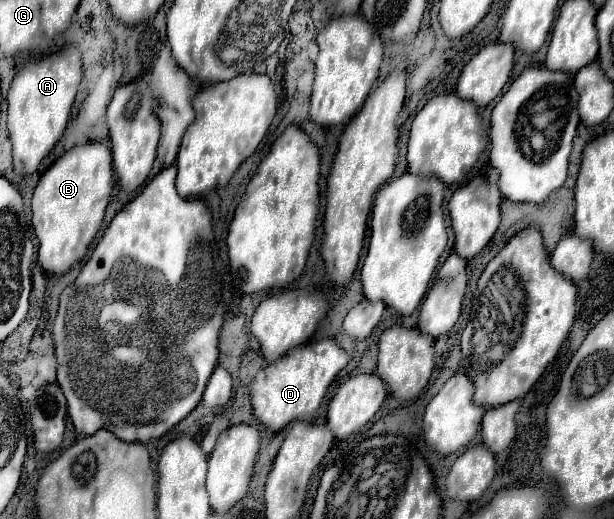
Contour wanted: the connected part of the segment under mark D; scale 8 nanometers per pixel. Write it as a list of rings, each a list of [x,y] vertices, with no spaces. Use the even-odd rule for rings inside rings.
[[[332,338],[308,342],[290,350],[284,358],[256,374],[250,388],[254,418],[270,432],[280,432],[296,418],[310,418],[318,410],[330,382],[348,362],[350,356]]]

